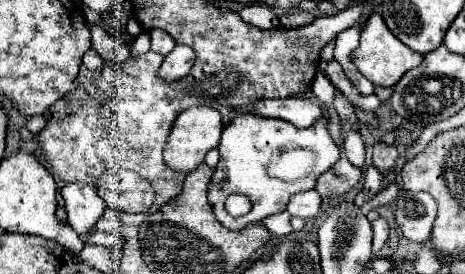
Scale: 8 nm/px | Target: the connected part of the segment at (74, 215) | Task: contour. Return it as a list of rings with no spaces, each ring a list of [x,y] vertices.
[[[77,182],[65,184],[61,190],[61,196],[67,208],[69,226],[79,236],[89,234],[105,210],[105,202],[99,198],[95,186],[77,184]]]

